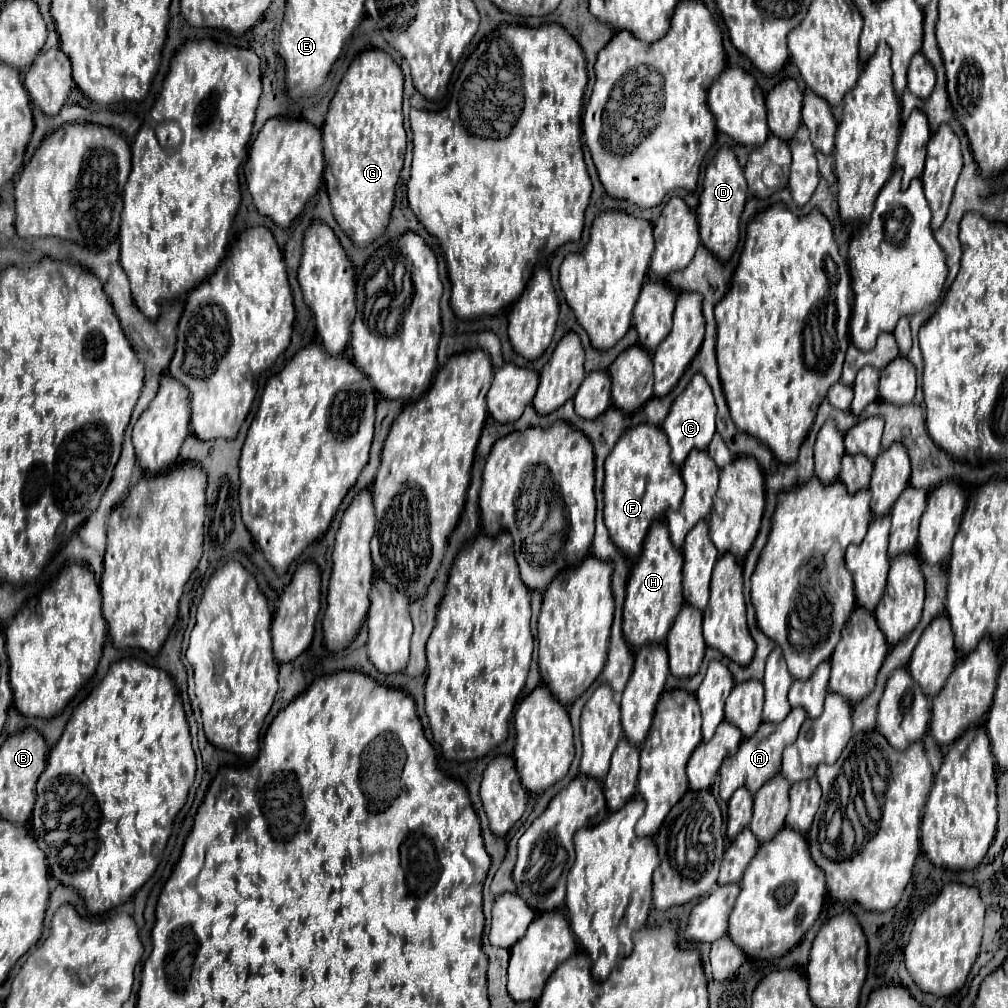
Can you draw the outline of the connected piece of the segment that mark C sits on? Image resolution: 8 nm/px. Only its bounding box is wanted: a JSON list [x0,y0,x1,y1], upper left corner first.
[663,373,717,465]

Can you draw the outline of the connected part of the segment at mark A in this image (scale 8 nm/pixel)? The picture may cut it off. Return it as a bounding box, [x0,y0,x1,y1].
[719,707,807,801]

